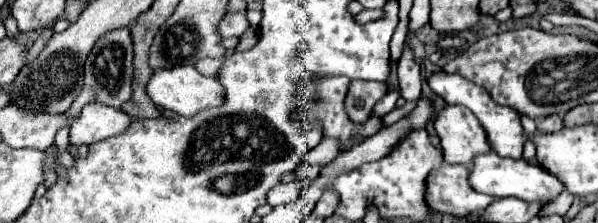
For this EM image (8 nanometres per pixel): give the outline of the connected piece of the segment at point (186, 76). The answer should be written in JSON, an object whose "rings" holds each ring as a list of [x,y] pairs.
{"rings":[[[176,66],[170,70],[156,70],[152,80],[146,86],[148,96],[156,106],[162,106],[166,110],[172,110],[180,116],[192,118],[204,108],[220,106],[224,100],[224,86],[218,84],[214,76],[202,76],[194,66]]]}

